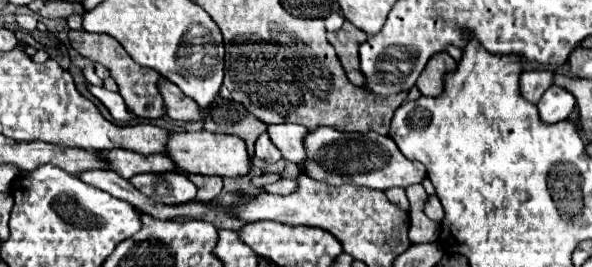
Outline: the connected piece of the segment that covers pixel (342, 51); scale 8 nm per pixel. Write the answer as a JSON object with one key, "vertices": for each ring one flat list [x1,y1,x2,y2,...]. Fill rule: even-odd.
{"vertices":[[344,21,342,29,336,33,328,33,330,45,336,49,336,55,346,71,350,83,362,87,362,73,358,71,358,47,366,39,364,31,358,31,350,21]]}

